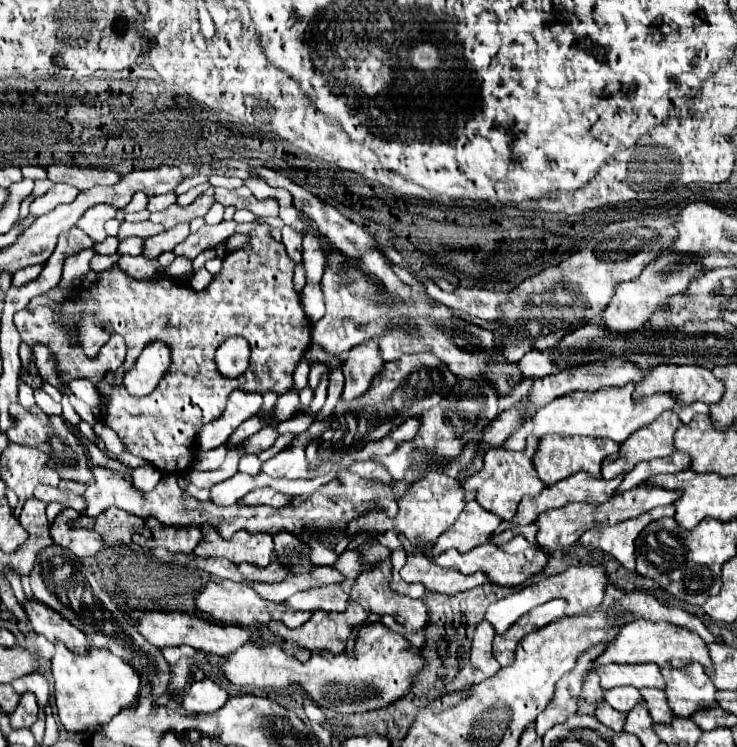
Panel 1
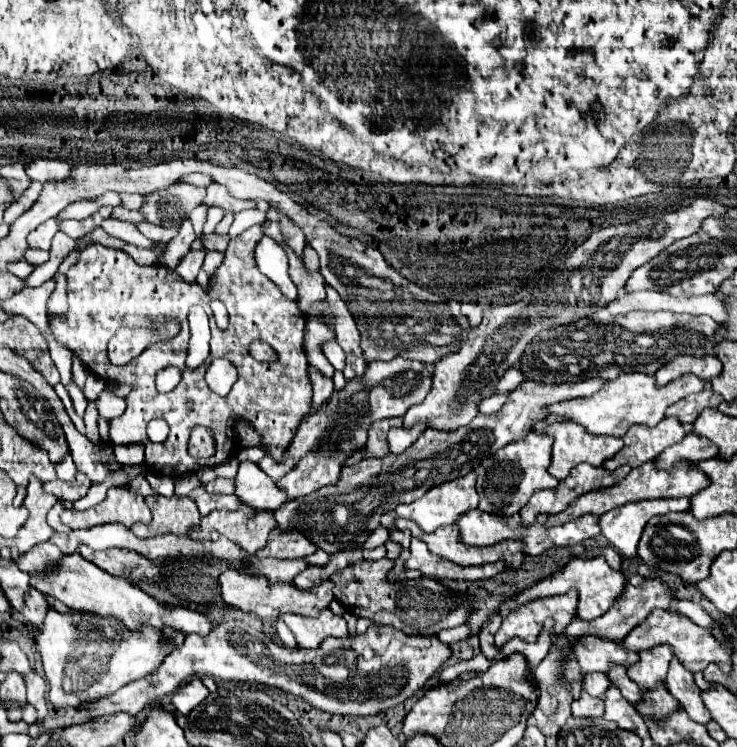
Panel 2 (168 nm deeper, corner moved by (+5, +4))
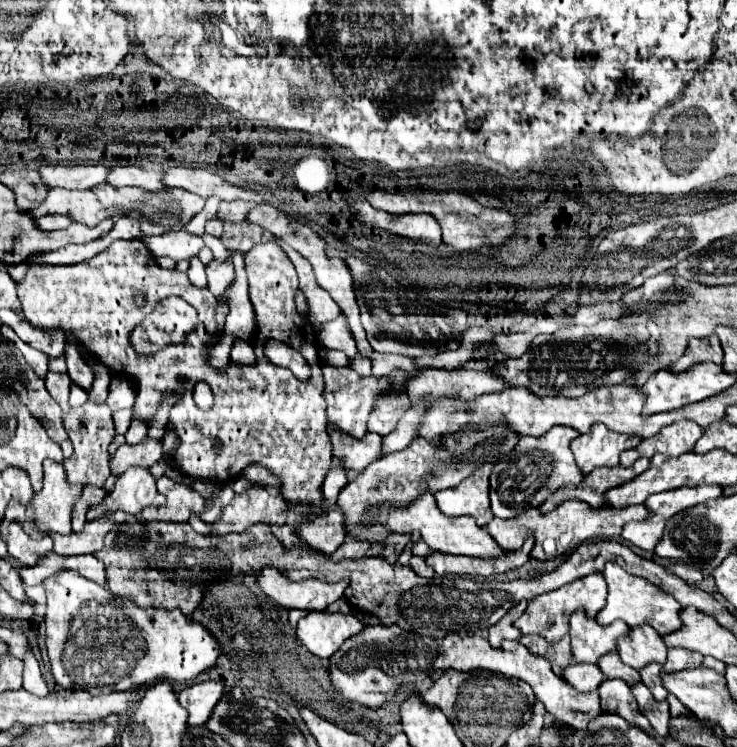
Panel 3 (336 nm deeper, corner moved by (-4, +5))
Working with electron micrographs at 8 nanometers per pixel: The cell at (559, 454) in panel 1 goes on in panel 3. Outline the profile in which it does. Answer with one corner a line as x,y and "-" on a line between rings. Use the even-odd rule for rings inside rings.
594,423
590,433
580,435
572,441
572,453
576,457
582,473
590,473
596,467
618,465
618,457
622,451
636,447
642,441
638,435
614,433
602,423

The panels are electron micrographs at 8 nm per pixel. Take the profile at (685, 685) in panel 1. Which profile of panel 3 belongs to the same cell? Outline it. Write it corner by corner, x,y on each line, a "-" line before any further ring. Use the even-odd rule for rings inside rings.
650,625
630,627
626,635
618,637
616,651
620,659
634,669
640,669
648,663
666,661
666,645
660,633

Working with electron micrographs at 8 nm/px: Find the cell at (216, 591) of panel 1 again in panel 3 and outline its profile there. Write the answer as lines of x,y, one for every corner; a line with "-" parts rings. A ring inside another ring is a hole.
266,567
256,575
258,587
280,609
308,609
324,611
330,603
344,597
348,581
328,583
324,579
292,581
284,577
276,567

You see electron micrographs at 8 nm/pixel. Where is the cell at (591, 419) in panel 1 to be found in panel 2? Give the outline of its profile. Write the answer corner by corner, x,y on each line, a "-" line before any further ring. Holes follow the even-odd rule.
631,372
631,374
619,374
615,380
607,380
605,386
587,398
573,398
565,400
553,406
553,414
559,414
563,418
569,418
569,422
583,426
589,434
597,436
617,436
621,438
629,426
633,424
647,424
657,426
665,418
665,410
675,404
677,400
695,394
703,390
705,382
697,380
693,374
687,374
685,378
677,378
677,382
669,382
669,386
655,388
651,374

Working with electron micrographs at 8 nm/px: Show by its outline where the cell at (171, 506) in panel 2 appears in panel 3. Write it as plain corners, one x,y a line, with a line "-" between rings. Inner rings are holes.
168,477
158,479
158,491
166,495
166,503
160,507
150,507
150,521
184,523
190,515
198,515
204,509
204,499
198,491
192,491
190,487

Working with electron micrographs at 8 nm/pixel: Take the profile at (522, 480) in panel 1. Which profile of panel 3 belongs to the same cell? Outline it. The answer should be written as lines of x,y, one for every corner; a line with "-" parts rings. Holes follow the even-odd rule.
554,425
554,429
540,437
520,437
516,449
508,453
500,463
496,463
490,477
490,501
494,517
512,519
526,509
542,505
548,495
552,495
564,483
580,483
584,473
578,469
570,451
570,441
574,441
578,435
580,433
572,427

